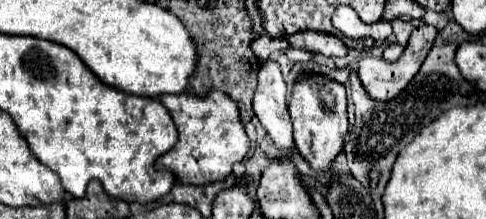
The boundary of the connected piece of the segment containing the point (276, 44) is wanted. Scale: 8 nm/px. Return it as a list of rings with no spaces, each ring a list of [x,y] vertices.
[[[260,35],[251,42],[251,48],[261,62],[268,60],[273,52],[284,51],[288,47],[289,43],[285,37],[270,39],[268,35]]]

